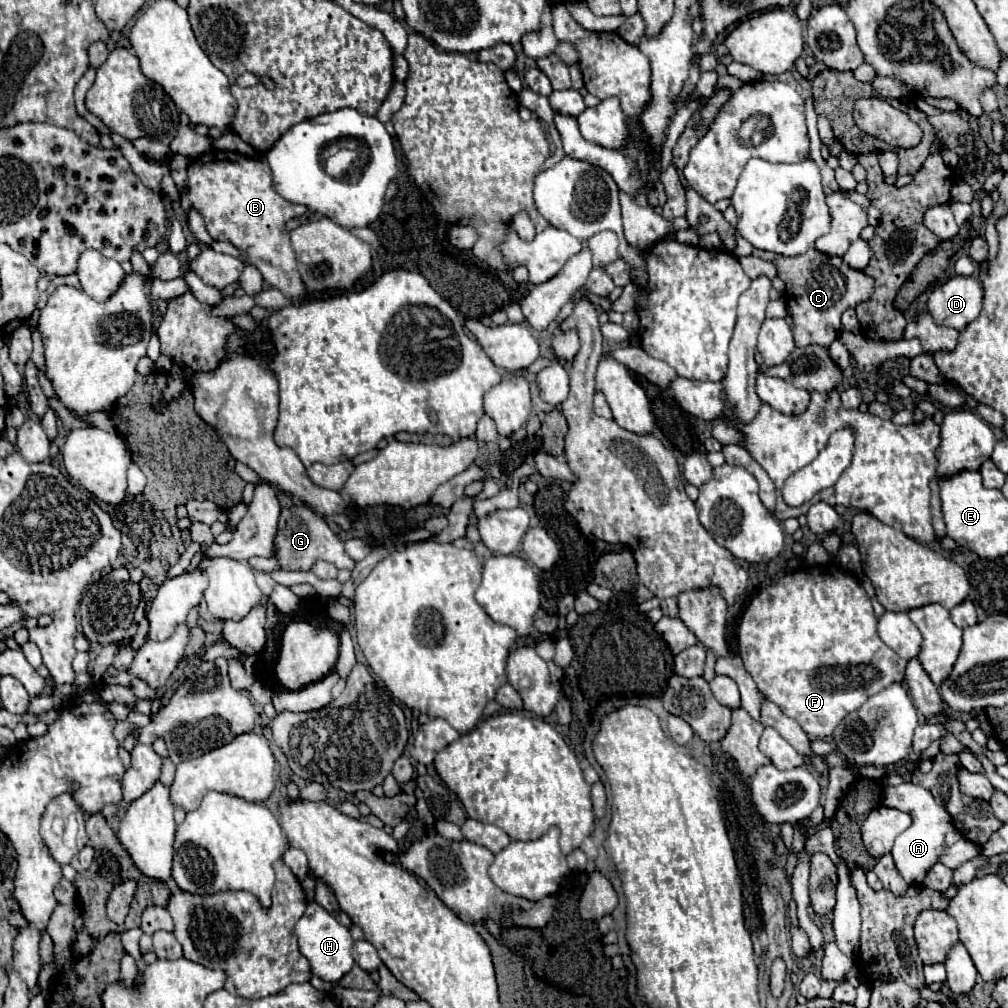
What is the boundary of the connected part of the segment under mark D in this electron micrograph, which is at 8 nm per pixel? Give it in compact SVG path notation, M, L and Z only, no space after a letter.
M955 276L937 290L931 292L927 300L927 310L935 322L963 330L973 322L983 304L983 290L973 276Z

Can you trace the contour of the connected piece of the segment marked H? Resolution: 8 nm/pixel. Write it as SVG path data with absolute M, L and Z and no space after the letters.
M315 900L307 904L305 914L301 916L301 920L295 924L295 934L299 938L299 950L301 954L309 960L311 964L311 972L315 976L319 976L325 982L339 982L355 964L353 960L353 938L349 928L345 928L343 924L339 924L335 920L335 916L331 912L327 912L321 904L317 904Z

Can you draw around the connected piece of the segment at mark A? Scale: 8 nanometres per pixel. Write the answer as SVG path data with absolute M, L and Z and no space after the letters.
M903 782L899 786L889 786L887 788L887 806L903 810L913 818L913 824L903 834L897 836L893 852L891 852L901 876L905 878L905 882L923 884L925 874L929 872L929 868L933 864L941 862L947 868L955 870L963 862L977 856L977 846L973 842L959 842L959 844L951 844L951 846L945 844L945 834L947 834L949 828L953 828L953 820L951 820L949 812L941 804L935 802L933 794L927 788L917 786L913 782Z

